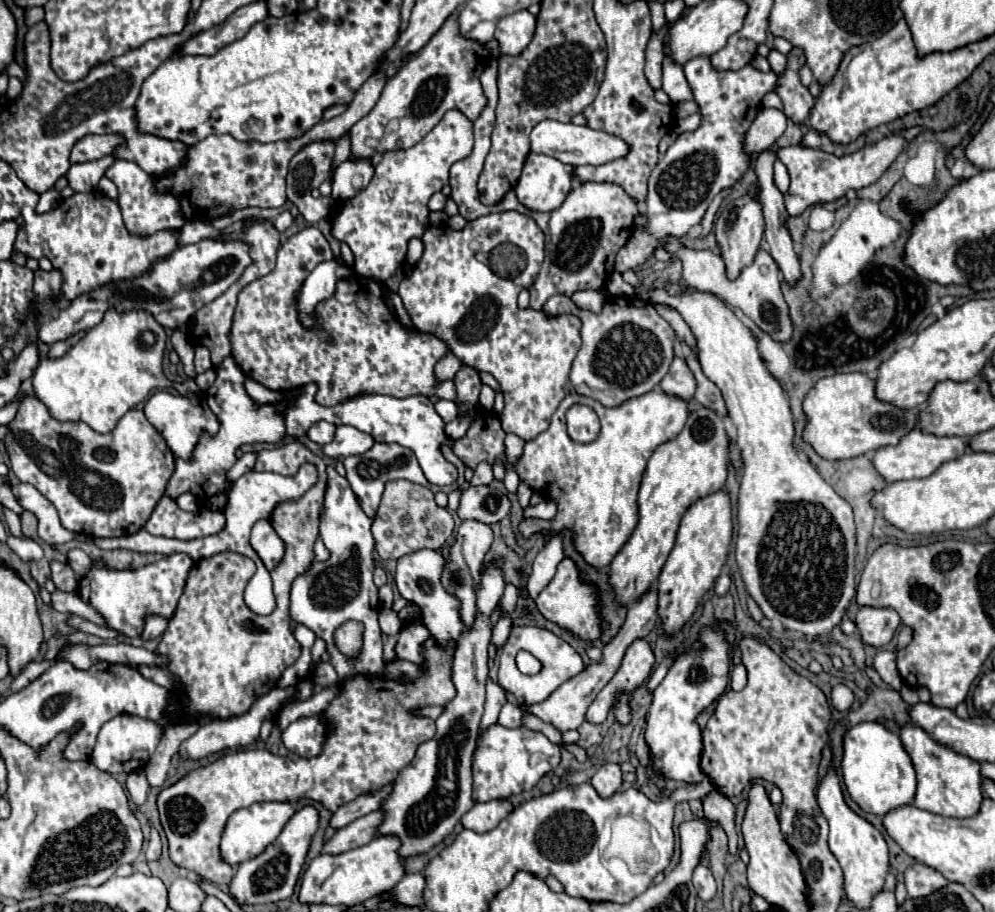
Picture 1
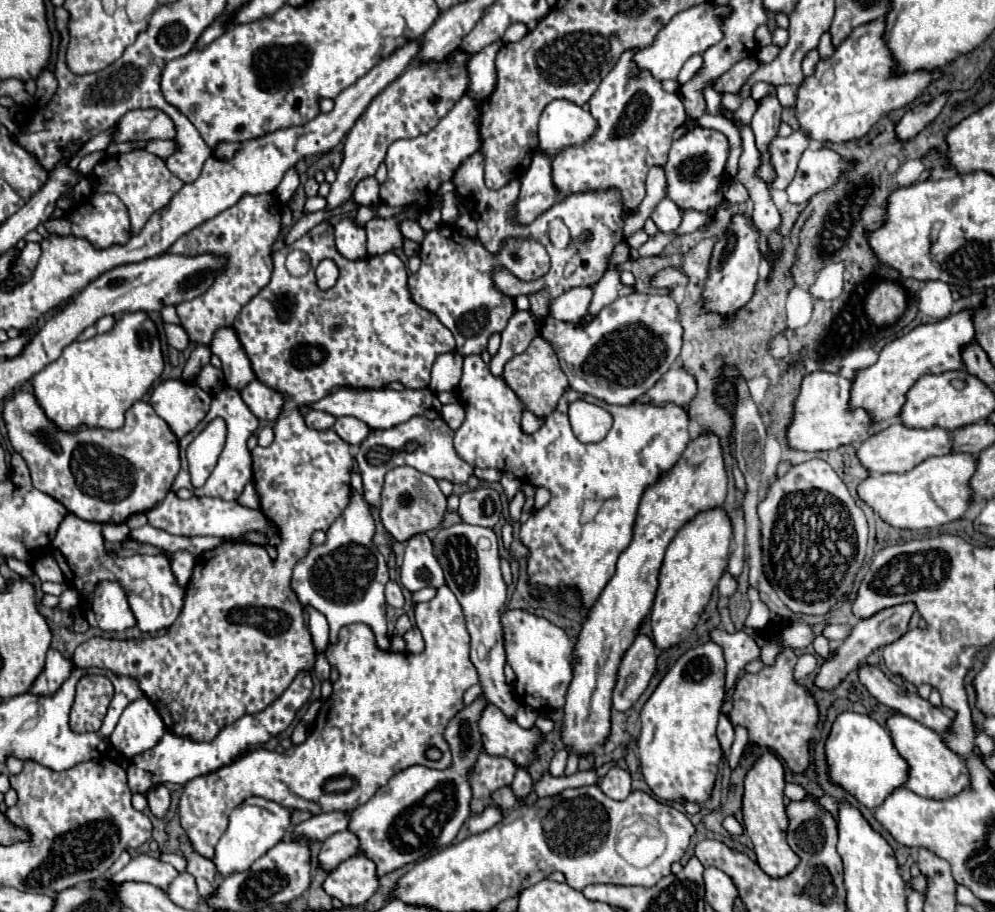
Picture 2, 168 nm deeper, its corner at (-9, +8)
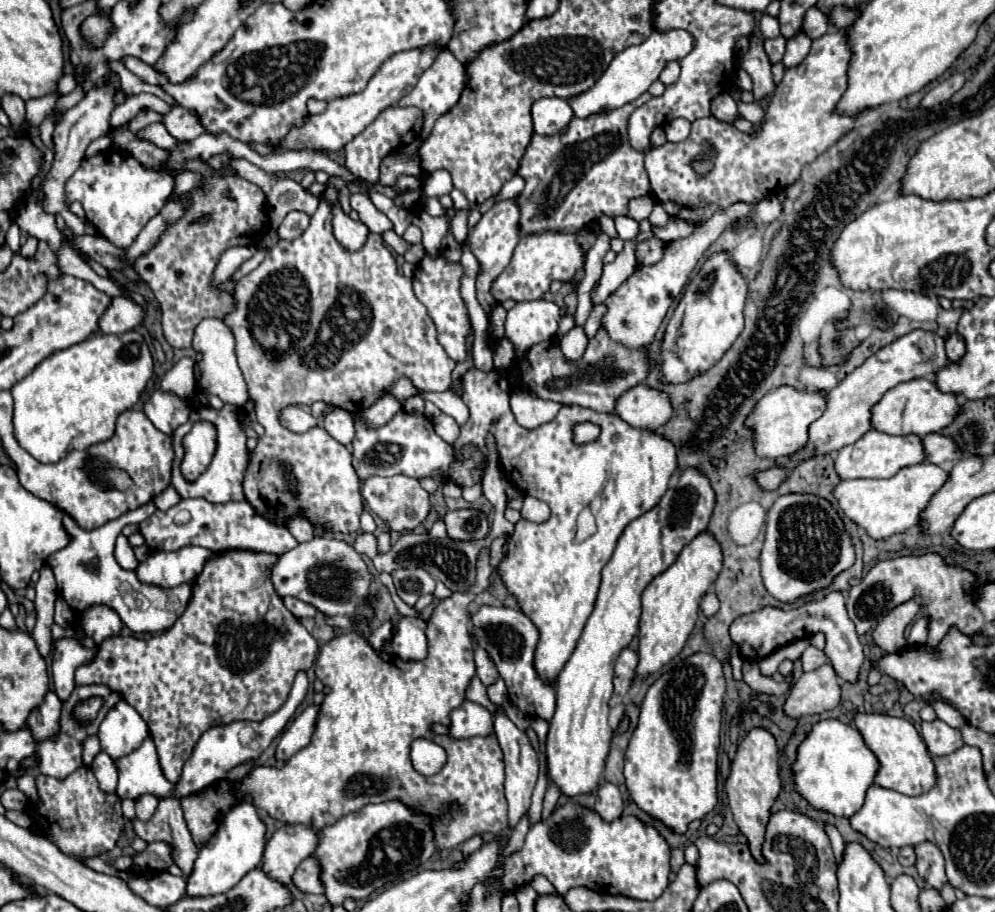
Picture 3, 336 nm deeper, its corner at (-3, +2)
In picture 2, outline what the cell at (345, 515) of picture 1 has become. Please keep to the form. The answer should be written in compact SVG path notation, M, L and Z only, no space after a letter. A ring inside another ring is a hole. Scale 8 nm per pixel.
M352 490L350 502L342 516L332 522L326 532L326 544L314 546L304 560L300 560L292 574L292 590L300 604L312 606L322 612L330 624L330 644L336 644L338 630L346 624L364 622L372 626L378 648L390 650L390 636L386 630L386 600L384 586L388 578L388 566L384 556L374 546L372 538L376 524L362 494Z

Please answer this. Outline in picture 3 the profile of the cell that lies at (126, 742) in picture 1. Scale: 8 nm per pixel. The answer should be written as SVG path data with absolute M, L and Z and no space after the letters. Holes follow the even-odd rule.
M120 700L102 720L98 728L98 738L102 750L116 760L136 750L142 740L148 738L148 726L126 700Z

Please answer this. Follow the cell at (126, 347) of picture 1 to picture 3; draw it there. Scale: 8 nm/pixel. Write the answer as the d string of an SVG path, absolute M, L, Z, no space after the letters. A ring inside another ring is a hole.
M138 332L110 334L110 336L106 336L106 334L94 334L94 336L86 338L84 342L76 344L76 346L70 346L70 348L66 348L66 350L60 350L60 352L56 352L56 354L50 354L44 362L40 362L40 366L36 366L36 370L34 370L32 374L28 374L24 380L20 380L20 382L16 382L16 386L12 386L12 396L14 396L14 436L16 436L18 444L20 444L26 452L30 452L36 460L40 460L40 462L44 462L44 464L54 464L54 462L60 462L62 458L66 458L68 452L72 452L72 450L86 450L86 448L90 448L90 446L94 446L94 444L98 444L98 442L104 442L104 440L112 438L116 418L118 418L124 410L130 410L130 408L138 402L140 392L144 390L146 382L148 382L150 376L152 376L152 366L154 366L154 364L152 364L152 354L150 354L150 350L148 350L144 338L142 338Z

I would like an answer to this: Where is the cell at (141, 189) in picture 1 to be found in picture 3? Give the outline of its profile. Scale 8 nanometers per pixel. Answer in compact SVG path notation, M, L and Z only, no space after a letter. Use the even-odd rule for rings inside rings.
M110 150L92 158L84 158L72 178L66 182L64 196L66 206L80 202L86 218L96 226L98 234L126 252L148 220L164 208L172 188L174 180L166 172L146 170L132 156L120 156L118 152Z

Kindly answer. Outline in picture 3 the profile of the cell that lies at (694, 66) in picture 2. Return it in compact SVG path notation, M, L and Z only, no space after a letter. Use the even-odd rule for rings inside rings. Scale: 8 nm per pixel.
M668 62L668 66L664 66L662 74L660 74L660 82L662 84L674 84L680 76L680 64L678 62Z

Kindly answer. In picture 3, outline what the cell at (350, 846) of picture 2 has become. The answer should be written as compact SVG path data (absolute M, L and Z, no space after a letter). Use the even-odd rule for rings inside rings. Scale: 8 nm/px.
M314 858L300 862L296 872L292 874L292 882L304 894L324 894L324 888L320 884L320 864Z

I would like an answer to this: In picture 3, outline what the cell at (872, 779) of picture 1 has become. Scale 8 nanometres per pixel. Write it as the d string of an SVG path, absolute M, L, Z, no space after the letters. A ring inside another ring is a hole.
M820 720L812 726L808 736L796 750L796 762L792 764L794 790L806 798L806 802L822 812L850 818L864 804L866 790L874 784L878 772L876 756L864 746L860 732L838 720Z

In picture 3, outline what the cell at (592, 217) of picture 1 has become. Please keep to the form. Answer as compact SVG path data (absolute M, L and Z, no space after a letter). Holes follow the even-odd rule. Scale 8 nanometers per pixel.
M546 232L540 236L524 236L514 248L510 266L496 278L492 286L492 294L498 302L538 300L544 296L544 292L548 292L548 286L552 280L570 282L582 264L584 264L584 254L582 254L582 248L578 246L576 234Z

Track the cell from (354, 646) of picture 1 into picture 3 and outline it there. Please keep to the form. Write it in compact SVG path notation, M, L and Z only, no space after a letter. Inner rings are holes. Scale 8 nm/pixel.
M490 548L480 550L476 562L476 582L472 590L456 592L450 598L442 600L432 618L427 620L428 658L422 662L404 662L394 654L380 654L374 650L368 640L356 632L340 634L320 648L316 660L316 676L324 686L330 688L330 694L324 696L324 702L318 712L316 732L310 746L294 754L282 768L256 766L248 778L238 786L230 782L216 782L202 794L192 794L182 798L184 820L188 830L194 836L194 842L202 848L208 838L218 830L222 816L238 802L244 802L244 796L252 796L252 802L266 810L272 818L284 824L304 824L320 830L328 824L334 824L338 816L360 810L366 804L380 804L390 800L400 800L406 806L412 806L416 814L428 814L432 818L436 852L440 858L446 858L456 846L478 834L500 834L508 826L506 818L506 798L504 798L504 758L500 754L500 744L496 736L476 736L466 740L452 740L448 736L438 736L430 730L434 722L448 726L450 712L464 702L464 692L470 684L470 678L476 674L474 666L474 646L470 640L470 604L474 598L484 592L490 584L492 564ZM414 738L426 738L446 748L448 762L434 776L422 776L414 770L410 760L410 744Z

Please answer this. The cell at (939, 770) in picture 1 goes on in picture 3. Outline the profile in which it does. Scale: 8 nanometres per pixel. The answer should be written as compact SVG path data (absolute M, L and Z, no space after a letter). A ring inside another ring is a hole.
M862 712L862 714L854 714L852 724L856 726L856 730L860 730L868 750L872 750L876 754L878 772L876 772L874 784L892 788L892 790L908 794L908 796L922 794L936 784L936 770L934 770L932 756L922 740L922 736L916 732L916 728L906 718Z

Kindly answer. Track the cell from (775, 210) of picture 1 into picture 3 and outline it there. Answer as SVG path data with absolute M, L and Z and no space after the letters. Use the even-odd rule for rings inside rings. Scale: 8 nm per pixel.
M754 34L750 38L750 48L742 58L742 68L752 76L754 82L754 96L756 98L764 98L768 94L772 94L774 90L774 82L772 82L772 74L770 74L770 60L768 54L764 52L764 40L760 34Z

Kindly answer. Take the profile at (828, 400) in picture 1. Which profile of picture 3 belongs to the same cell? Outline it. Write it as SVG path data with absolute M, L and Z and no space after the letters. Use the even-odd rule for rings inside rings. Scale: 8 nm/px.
M780 386L768 392L764 398L760 398L760 402L756 402L752 414L748 414L748 418L744 420L744 426L748 426L748 430L752 432L756 454L760 458L776 460L780 456L794 454L806 444L810 422L820 418L824 410L826 410L826 400L822 394L818 392L808 394L792 386Z

